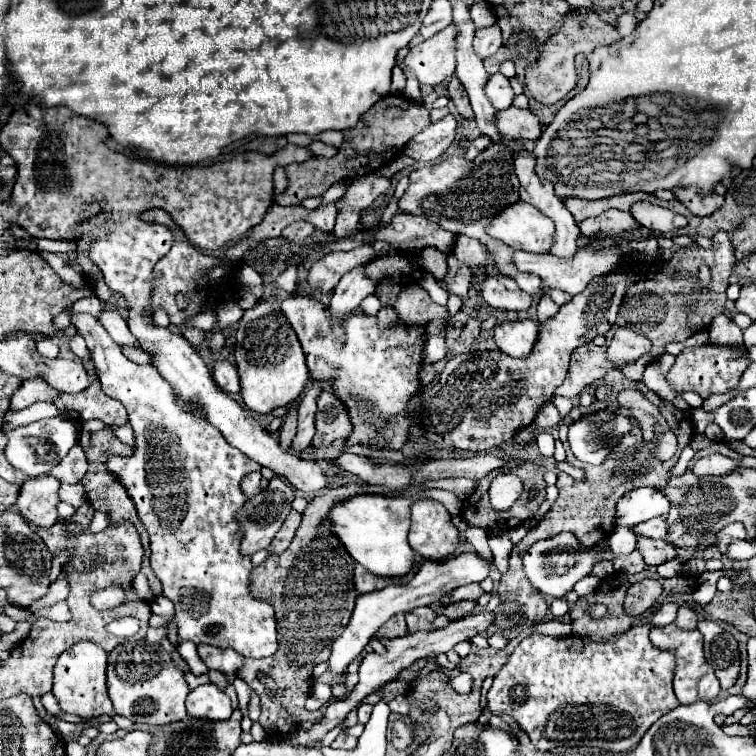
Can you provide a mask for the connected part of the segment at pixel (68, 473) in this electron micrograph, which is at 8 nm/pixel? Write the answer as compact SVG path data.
M75 443L71 447L71 451L63 457L63 461L55 469L51 469L49 475L59 477L61 483L77 483L85 475L87 465L89 463L87 463L87 457L85 457L83 447L79 443Z

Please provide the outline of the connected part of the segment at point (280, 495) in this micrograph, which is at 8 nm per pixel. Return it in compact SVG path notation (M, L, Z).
M275 475L269 481L269 487L259 493L259 497L253 497L249 505L245 505L239 511L239 521L243 525L245 537L243 537L243 553L253 555L255 551L269 547L271 539L283 525L285 517L291 511L293 503L293 489L291 485Z

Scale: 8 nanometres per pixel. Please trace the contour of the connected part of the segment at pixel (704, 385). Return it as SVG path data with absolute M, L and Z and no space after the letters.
M711 343L701 345L701 347L687 347L675 357L675 363L667 373L667 381L671 383L671 387L677 393L695 391L697 395L707 399L713 393L725 393L725 391L737 387L739 377L747 369L749 363L751 361L749 361L745 349L741 351L741 349L719 347L719 345L711 345Z

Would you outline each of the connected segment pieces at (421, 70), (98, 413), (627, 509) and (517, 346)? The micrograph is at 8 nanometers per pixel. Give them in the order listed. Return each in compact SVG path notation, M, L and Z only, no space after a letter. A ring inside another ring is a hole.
M447 27L443 33L411 47L405 57L405 69L413 73L421 85L439 85L445 79L451 79L455 73L455 29Z
M91 361L87 365L87 373L93 377L93 383L79 393L61 393L59 399L55 401L57 409L61 409L75 423L83 423L89 419L101 419L113 425L125 425L127 411L123 409L119 401L107 397L99 389L99 379L97 379L97 373Z
M639 487L625 493L617 501L615 525L637 525L667 513L669 513L669 501L663 491L653 487Z
M531 319L503 321L495 327L495 345L509 357L523 359L527 357L537 341L539 323Z

